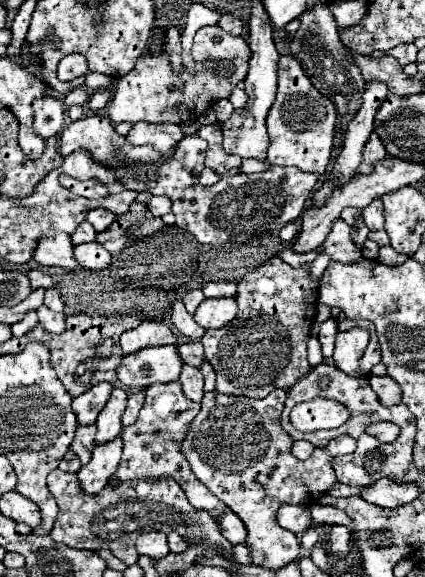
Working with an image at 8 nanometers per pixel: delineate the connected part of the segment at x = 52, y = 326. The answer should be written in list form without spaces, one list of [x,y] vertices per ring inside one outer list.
[[[41,305],[37,309],[37,315],[39,315],[39,323],[49,331],[49,333],[55,333],[55,335],[61,335],[65,331],[65,315],[63,313],[53,313],[51,309],[47,309],[45,305]]]

